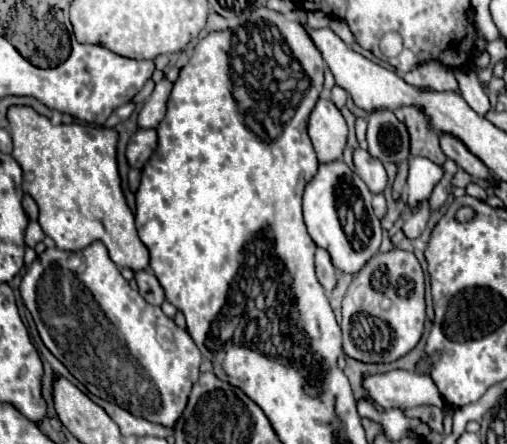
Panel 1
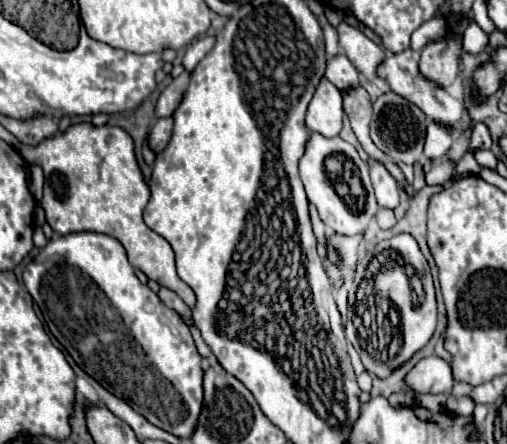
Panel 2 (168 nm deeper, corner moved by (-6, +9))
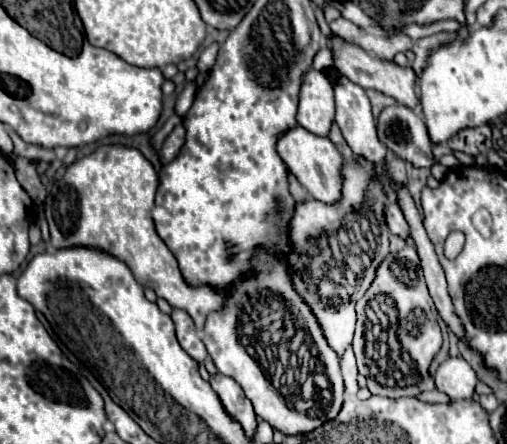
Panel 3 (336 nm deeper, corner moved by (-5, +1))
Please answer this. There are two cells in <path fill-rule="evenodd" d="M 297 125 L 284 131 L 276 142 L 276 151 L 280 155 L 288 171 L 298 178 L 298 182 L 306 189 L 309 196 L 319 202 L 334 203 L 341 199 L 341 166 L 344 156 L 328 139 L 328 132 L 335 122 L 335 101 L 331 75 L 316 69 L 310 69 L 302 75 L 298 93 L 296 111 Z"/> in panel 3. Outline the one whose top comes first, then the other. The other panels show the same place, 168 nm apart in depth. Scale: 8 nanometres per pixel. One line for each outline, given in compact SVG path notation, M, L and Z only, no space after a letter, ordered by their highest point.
M310 69L302 75L296 111L297 124L327 137L335 122L335 101L331 75Z
M297 124L280 135L276 142L276 151L288 167L288 171L298 178L298 182L309 196L323 203L334 203L341 199L341 166L345 160L328 136L316 135Z

